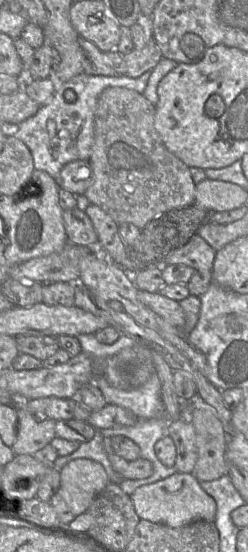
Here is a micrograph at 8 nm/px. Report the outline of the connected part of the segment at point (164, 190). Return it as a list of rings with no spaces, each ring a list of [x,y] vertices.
[[[124,87],[106,88],[99,96],[94,114],[94,143],[92,145],[89,163],[92,167],[92,184],[85,191],[84,195],[91,204],[97,205],[104,212],[112,217],[118,224],[131,223],[142,230],[155,217],[171,209],[183,208],[195,204],[196,185],[192,179],[189,167],[174,154],[172,154],[164,145],[160,135],[155,129],[156,105],[153,105],[146,99],[143,93]]]

